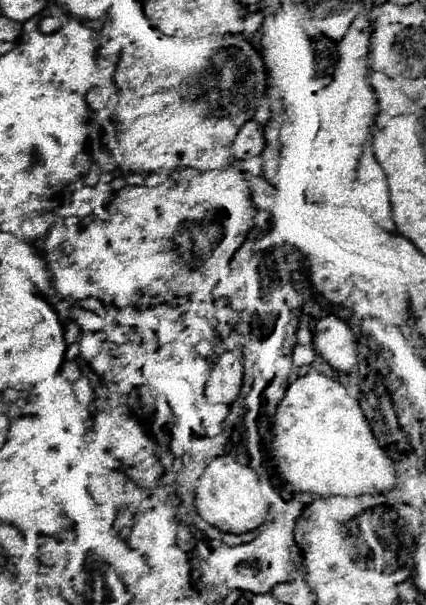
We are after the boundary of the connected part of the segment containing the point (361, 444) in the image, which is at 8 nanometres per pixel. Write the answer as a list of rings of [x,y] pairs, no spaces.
[[[300,374],[288,386],[288,392],[276,412],[274,452],[286,480],[300,492],[312,492],[320,496],[356,496],[366,492],[386,492],[396,482],[392,460],[376,446],[376,440],[366,426],[362,408],[346,394],[346,388],[340,382],[326,374]]]

